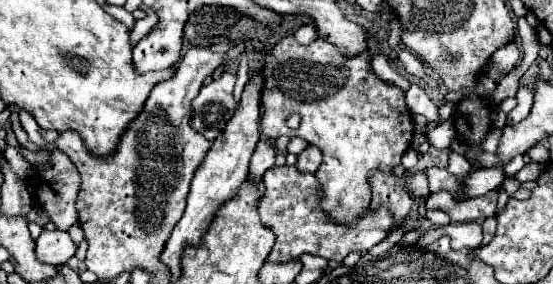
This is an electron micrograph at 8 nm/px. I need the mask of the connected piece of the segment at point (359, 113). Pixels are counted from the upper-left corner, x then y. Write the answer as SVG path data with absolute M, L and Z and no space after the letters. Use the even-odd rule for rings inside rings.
M285 36L265 58L265 66L261 70L265 78L265 90L261 94L263 116L261 116L261 132L275 140L279 136L299 136L309 144L317 146L323 154L323 162L315 176L323 184L323 202L321 208L335 218L335 222L351 224L371 202L371 188L367 186L367 174L371 170L393 172L393 166L401 162L403 152L409 148L413 138L413 118L405 104L405 94L391 84L385 84L381 78L369 72L371 60L369 52L363 52L355 58L343 58L335 46L327 40L317 38L317 42L309 46L301 46L293 36ZM291 114L301 116L301 124L297 130L287 128L287 118Z

